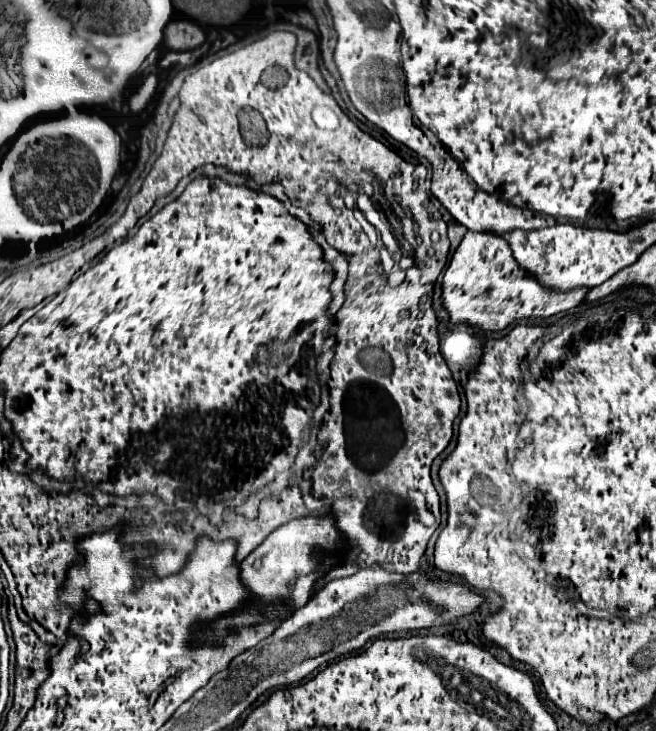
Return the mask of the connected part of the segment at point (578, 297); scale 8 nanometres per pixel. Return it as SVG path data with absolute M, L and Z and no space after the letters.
M467 232L441 280L441 302L449 312L449 322L489 332L505 330L523 318L549 318L567 312L579 306L587 292L587 288L577 288L561 294L539 286L535 278L517 266L509 244L491 232Z

